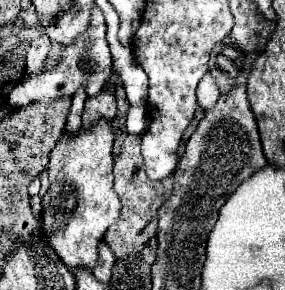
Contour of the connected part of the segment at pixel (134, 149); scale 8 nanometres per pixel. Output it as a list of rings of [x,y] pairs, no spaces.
[[[128,134],[124,138],[122,150],[114,158],[114,176],[116,176],[114,190],[122,200],[122,212],[120,212],[118,222],[112,228],[108,228],[104,242],[110,246],[114,256],[118,260],[122,260],[122,258],[140,254],[144,250],[144,246],[148,244],[148,240],[156,236],[156,222],[158,222],[156,212],[170,198],[172,176],[168,176],[160,182],[148,180],[148,176],[144,172],[144,160],[140,154],[140,136],[136,136],[136,134]]]

